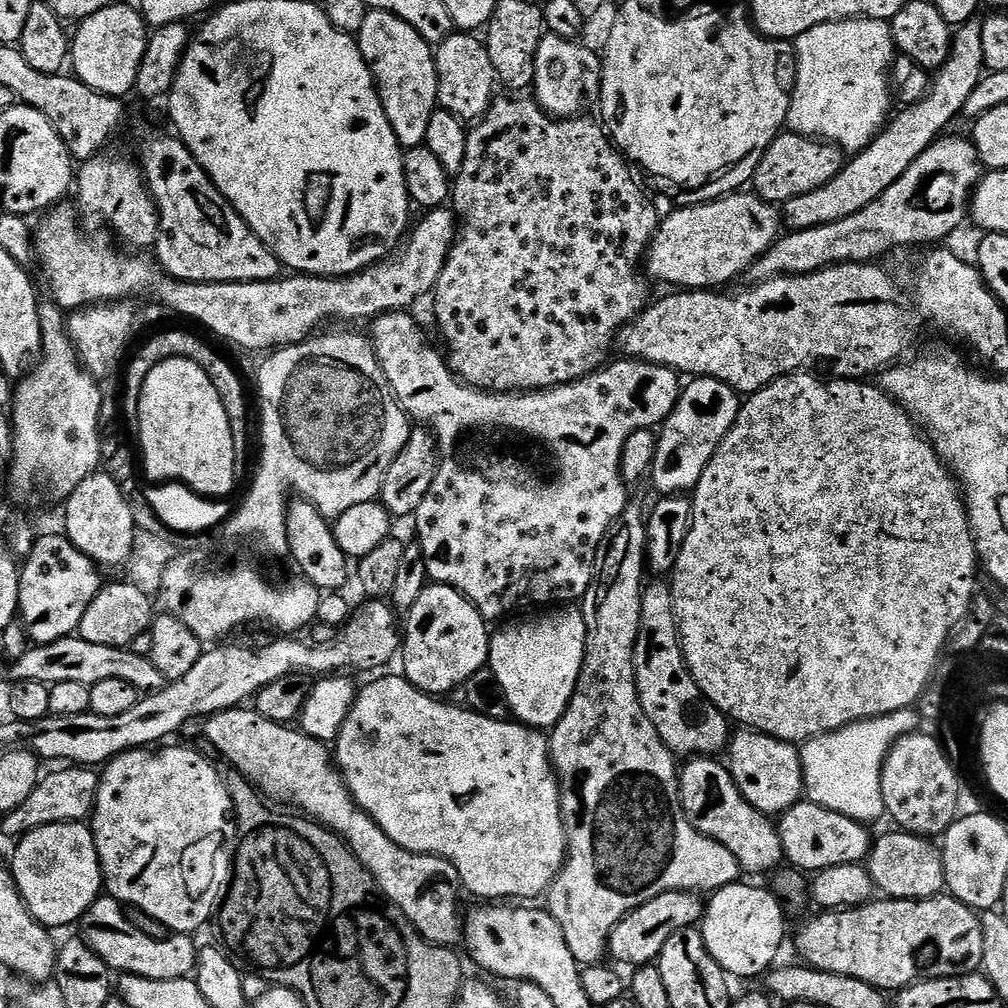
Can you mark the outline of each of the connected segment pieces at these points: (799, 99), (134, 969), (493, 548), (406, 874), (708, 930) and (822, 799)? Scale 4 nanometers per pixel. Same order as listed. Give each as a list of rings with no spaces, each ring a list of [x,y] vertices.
[[[867,18],[831,20],[829,24],[819,24],[806,30],[806,34],[797,36],[794,47],[796,85],[790,88],[787,127],[800,136],[837,144],[848,154],[863,151],[879,135],[893,111],[894,97],[889,73],[898,49],[892,37],[891,23]]]
[[[104,894],[92,903],[78,922],[79,935],[88,943],[90,950],[106,962],[113,973],[154,978],[155,980],[182,980],[191,977],[196,970],[198,944],[188,934],[168,934],[165,940],[155,940],[136,924],[124,917],[125,909],[120,901]]]
[[[407,311],[387,312],[371,321],[370,343],[376,351],[378,362],[382,366],[382,374],[386,374],[392,393],[400,404],[400,409],[408,415],[409,421],[420,426],[427,426],[436,442],[438,463],[436,477],[428,493],[422,498],[422,506],[418,506],[414,517],[418,543],[426,558],[428,579],[432,584],[445,584],[456,592],[462,593],[473,606],[480,611],[485,621],[493,622],[507,612],[516,612],[519,608],[532,608],[535,604],[544,606],[568,606],[573,602],[583,601],[592,585],[592,573],[596,570],[596,558],[600,555],[600,543],[608,537],[612,523],[629,507],[629,489],[620,476],[620,459],[622,446],[630,434],[643,428],[655,429],[663,425],[674,406],[680,400],[682,391],[681,377],[672,368],[661,364],[648,364],[645,360],[620,358],[620,361],[609,363],[598,372],[575,380],[573,384],[559,384],[556,388],[543,390],[524,390],[519,394],[506,392],[490,392],[472,387],[464,383],[459,376],[453,374],[448,361],[428,345],[420,324]]]
[[[248,706],[227,708],[207,717],[203,721],[204,736],[245,776],[249,785],[255,786],[265,797],[277,796],[278,799],[288,799],[297,804],[305,817],[311,818],[318,824],[323,824],[329,832],[335,832],[347,844],[358,859],[370,870],[376,879],[376,884],[386,899],[393,904],[418,930],[423,940],[428,940],[437,948],[455,949],[464,938],[465,917],[460,916],[460,896],[462,885],[458,878],[458,870],[437,856],[426,856],[422,852],[411,852],[398,846],[381,830],[364,809],[359,808],[356,799],[348,793],[344,778],[334,763],[333,753],[323,740],[310,738],[306,733],[287,724],[279,724],[262,713]]]
[[[744,883],[728,884],[711,893],[712,901],[707,901],[699,929],[704,936],[706,950],[729,977],[760,978],[777,963],[776,955],[784,944],[786,908],[774,893]]]
[[[903,708],[885,716],[847,724],[825,736],[815,736],[800,748],[804,771],[804,790],[811,803],[851,820],[869,822],[885,815],[882,802],[882,766],[891,750],[903,736],[921,727],[919,714]]]

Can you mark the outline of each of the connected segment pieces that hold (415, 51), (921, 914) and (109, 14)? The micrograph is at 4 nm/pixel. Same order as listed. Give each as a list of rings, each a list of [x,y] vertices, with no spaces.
[[[369,11],[362,30],[358,33],[362,58],[368,63],[386,118],[398,138],[401,149],[419,148],[426,138],[432,113],[437,111],[438,78],[433,45],[427,44],[402,18],[389,12]]]
[[[950,894],[931,896],[925,900],[876,898],[857,908],[824,910],[808,920],[796,936],[796,952],[810,968],[832,976],[849,976],[866,982],[888,994],[899,993],[917,980],[937,980],[951,976],[970,976],[983,969],[983,926],[981,917]]]
[[[114,2],[109,8],[98,10],[93,16],[87,16],[86,19],[79,21],[77,28],[80,29],[77,30],[76,36],[74,32],[70,40],[70,68],[76,79],[107,96],[127,97],[127,92],[131,93],[135,89],[138,66],[142,66],[142,54],[146,54],[148,45],[150,29],[145,24],[144,17],[135,7],[127,8],[120,2]]]

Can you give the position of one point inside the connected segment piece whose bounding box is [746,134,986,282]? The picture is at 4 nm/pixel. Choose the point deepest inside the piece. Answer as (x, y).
(930, 201)

